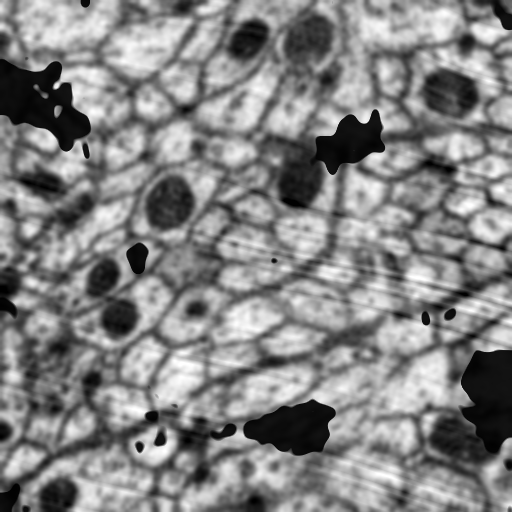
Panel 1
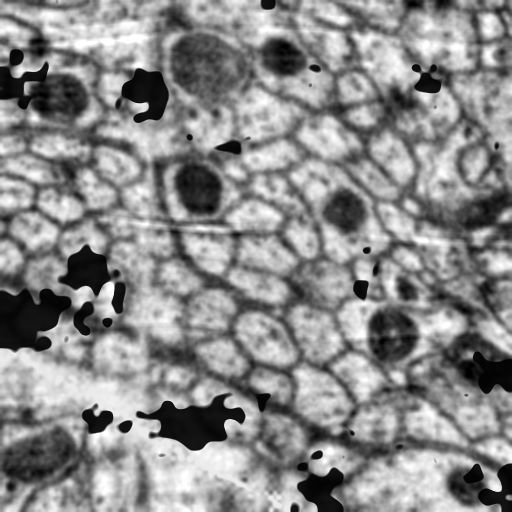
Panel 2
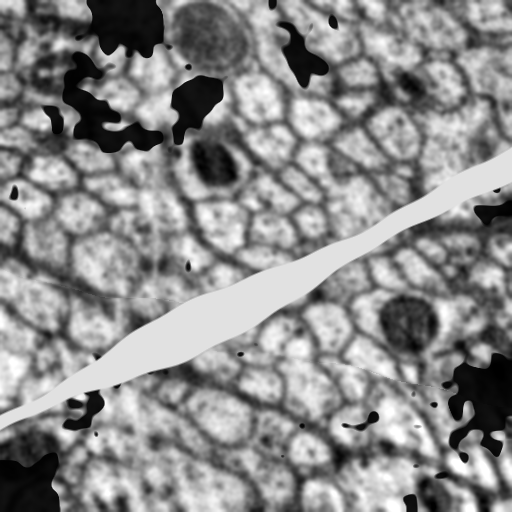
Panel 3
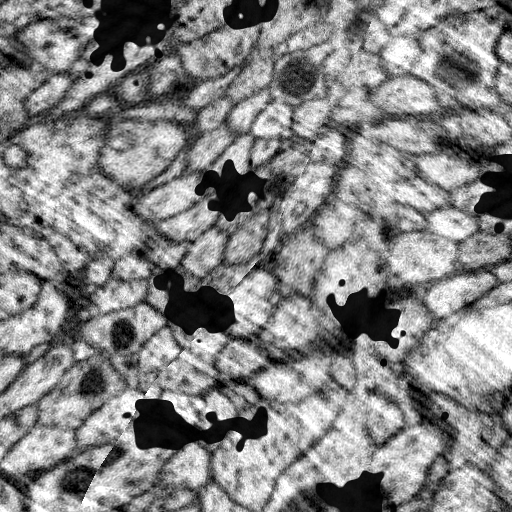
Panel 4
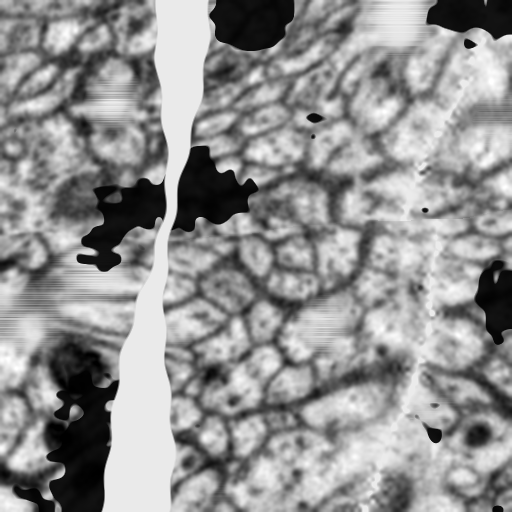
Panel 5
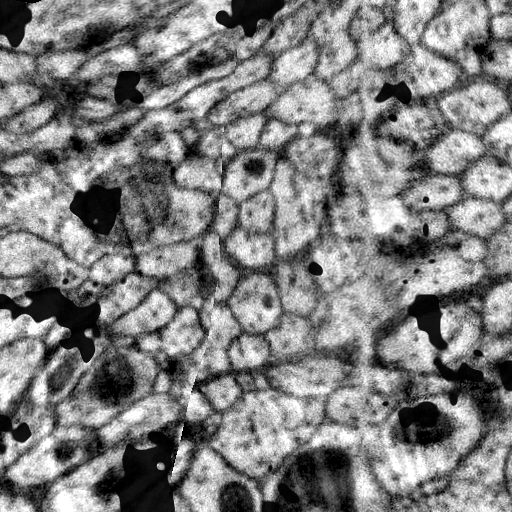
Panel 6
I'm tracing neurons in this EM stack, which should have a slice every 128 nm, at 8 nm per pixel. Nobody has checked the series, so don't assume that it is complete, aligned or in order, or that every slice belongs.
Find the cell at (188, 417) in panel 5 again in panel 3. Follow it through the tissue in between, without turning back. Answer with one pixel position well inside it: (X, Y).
(390, 418)

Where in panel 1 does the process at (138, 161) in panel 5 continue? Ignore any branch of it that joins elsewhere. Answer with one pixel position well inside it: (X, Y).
(127, 145)

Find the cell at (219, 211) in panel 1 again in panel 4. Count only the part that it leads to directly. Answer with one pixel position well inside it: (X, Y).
(204, 255)

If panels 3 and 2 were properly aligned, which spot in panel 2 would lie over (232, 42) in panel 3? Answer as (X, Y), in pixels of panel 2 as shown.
(232, 69)

